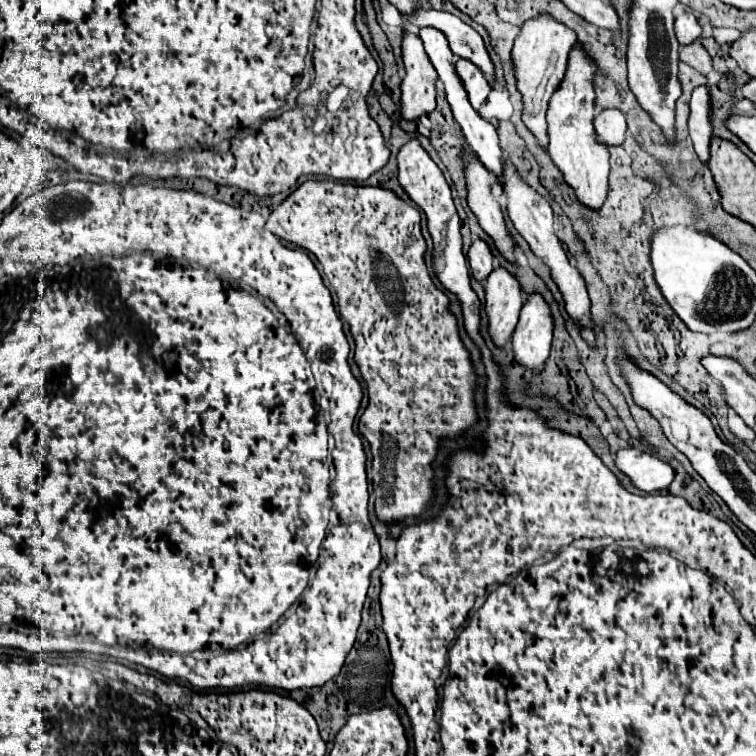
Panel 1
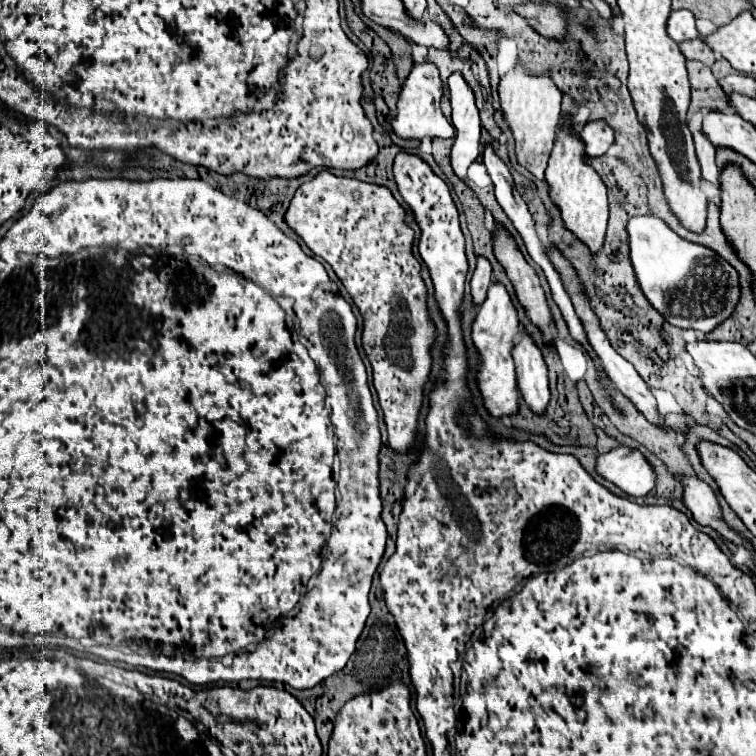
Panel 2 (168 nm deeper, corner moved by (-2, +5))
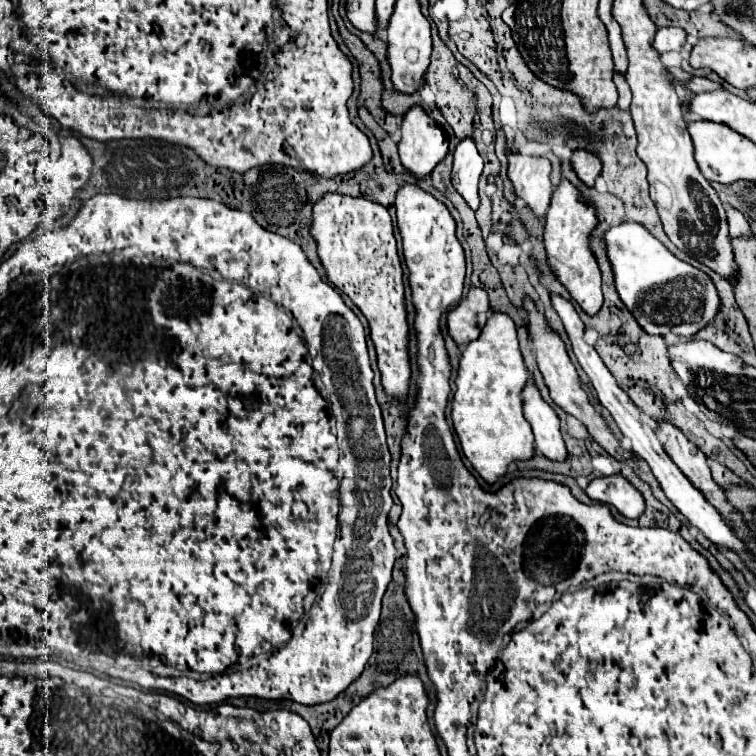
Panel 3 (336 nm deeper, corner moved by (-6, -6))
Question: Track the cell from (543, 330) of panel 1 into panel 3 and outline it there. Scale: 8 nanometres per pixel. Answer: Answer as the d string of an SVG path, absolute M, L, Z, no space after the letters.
M533 380L527 382L523 400L525 400L525 418L531 424L537 452L549 460L563 462L567 458L567 450L559 430L559 418L555 410L541 398Z

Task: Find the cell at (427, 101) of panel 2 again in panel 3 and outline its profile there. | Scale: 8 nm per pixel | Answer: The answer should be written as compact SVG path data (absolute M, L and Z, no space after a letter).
M413 106L401 122L403 138L399 142L399 158L407 172L423 180L447 156L447 138L443 130L425 114L423 108Z

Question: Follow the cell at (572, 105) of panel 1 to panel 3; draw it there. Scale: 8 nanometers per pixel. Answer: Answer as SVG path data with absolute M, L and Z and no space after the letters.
M561 180L561 184L555 188L549 212L545 216L545 254L551 272L555 278L567 288L571 298L589 314L595 316L599 308L603 306L603 294L601 294L601 272L595 262L595 256L589 250L589 234L597 226L595 208L579 196L577 188Z

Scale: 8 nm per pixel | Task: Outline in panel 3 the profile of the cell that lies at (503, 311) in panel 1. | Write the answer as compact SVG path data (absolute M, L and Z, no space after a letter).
M493 312L481 336L467 344L457 370L457 392L451 404L451 422L461 450L477 474L495 484L515 460L531 460L535 446L531 426L523 416L523 388L529 380L517 342L517 330L507 314Z

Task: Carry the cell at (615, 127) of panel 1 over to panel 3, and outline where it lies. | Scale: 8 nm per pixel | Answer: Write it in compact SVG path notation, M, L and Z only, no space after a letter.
M575 150L571 156L571 168L585 186L593 186L595 178L601 172L601 160L587 150Z

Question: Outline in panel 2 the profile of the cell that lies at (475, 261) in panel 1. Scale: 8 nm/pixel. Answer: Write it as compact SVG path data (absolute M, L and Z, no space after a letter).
M477 257L477 269L471 277L471 295L477 305L483 303L489 285L491 285L491 263L485 257Z

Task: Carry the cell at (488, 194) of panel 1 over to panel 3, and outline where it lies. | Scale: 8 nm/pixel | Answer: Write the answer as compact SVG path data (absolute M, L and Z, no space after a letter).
M531 300L525 304L525 308L527 308L527 318L529 318L529 328L531 328L529 334L531 334L531 342L533 342L533 348L535 348L537 364L539 364L539 370L541 370L541 374L543 374L543 380L545 380L545 384L547 384L547 388L549 388L549 394L551 394L553 402L555 402L557 406L561 406L569 416L575 416L577 420L581 420L581 422L585 424L585 428L589 430L591 438L593 438L609 456L613 456L613 458L617 458L617 460L631 460L631 456L633 456L631 450L625 450L625 448L621 446L621 442L617 440L617 436L609 430L605 418L595 410L595 406L589 402L587 392L581 388L577 370L575 370L575 366L571 364L571 360L569 360L569 356L567 356L567 350L565 350L563 340L561 340L553 330L549 330L545 316L537 310L537 306L535 306Z

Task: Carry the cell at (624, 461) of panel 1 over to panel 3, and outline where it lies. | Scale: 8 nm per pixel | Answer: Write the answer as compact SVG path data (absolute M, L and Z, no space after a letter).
M623 476L595 478L587 486L585 494L601 504L613 506L625 518L639 518L645 510L645 500L639 490L635 490Z

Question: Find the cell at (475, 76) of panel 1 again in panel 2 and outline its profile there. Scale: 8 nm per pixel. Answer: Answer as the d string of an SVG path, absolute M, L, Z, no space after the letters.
M455 71L447 79L451 107L453 107L453 127L455 127L455 145L451 151L453 171L467 179L469 165L479 157L481 149L481 119L475 103L475 93L465 81L465 77Z

